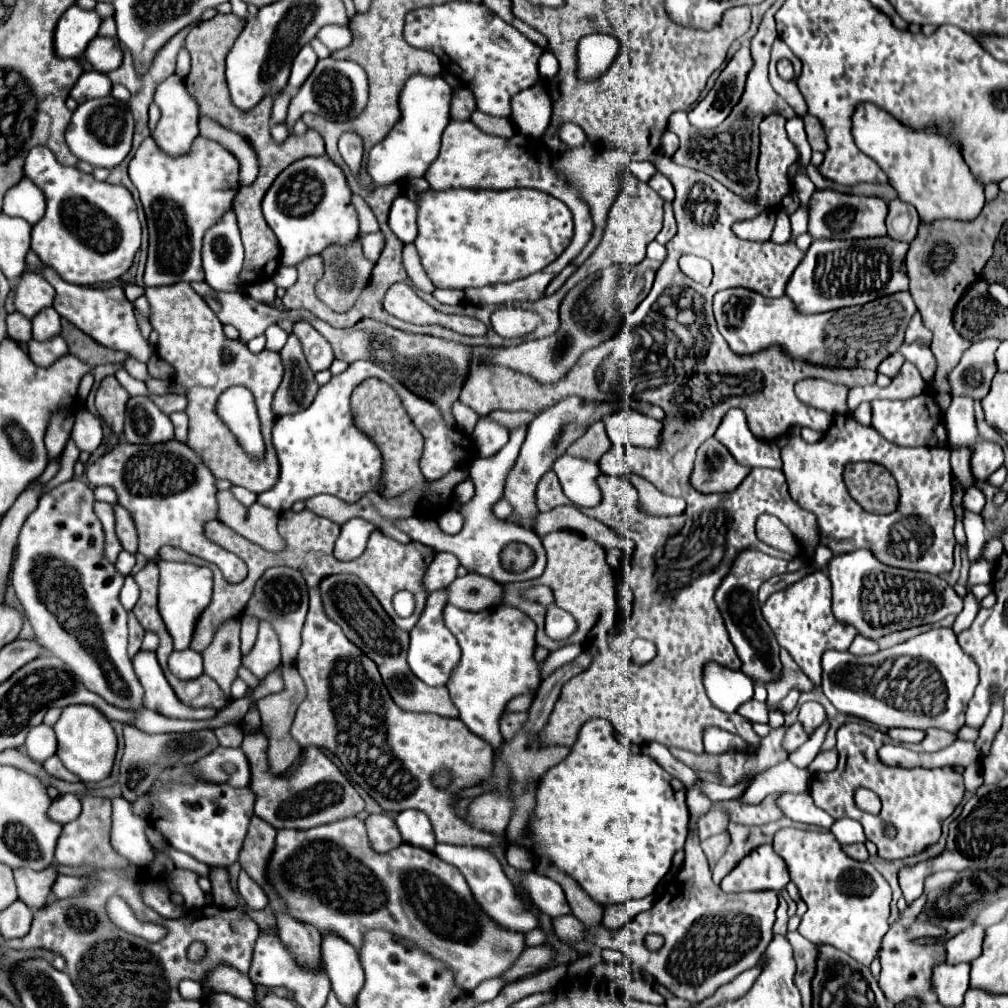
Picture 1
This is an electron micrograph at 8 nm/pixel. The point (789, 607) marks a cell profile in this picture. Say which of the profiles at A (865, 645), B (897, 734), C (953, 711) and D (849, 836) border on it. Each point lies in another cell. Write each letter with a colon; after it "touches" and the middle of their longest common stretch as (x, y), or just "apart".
A: touches (852, 642)
B: apart
C: touches (821, 661)
D: apart

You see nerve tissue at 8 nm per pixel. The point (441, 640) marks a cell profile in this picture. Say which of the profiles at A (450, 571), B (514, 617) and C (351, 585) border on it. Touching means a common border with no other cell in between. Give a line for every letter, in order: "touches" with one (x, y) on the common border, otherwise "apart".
A: touches (438, 589)
B: touches (455, 638)
C: touches (412, 671)

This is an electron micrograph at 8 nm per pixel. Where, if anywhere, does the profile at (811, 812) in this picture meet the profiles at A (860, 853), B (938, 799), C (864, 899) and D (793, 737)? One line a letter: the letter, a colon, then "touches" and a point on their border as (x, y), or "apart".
A: apart
B: touches (820, 807)
C: touches (823, 829)
D: apart

